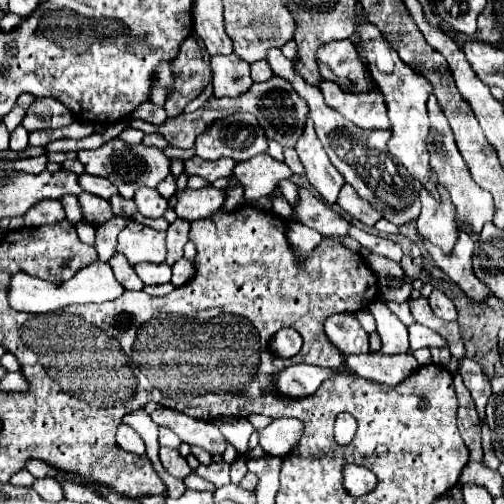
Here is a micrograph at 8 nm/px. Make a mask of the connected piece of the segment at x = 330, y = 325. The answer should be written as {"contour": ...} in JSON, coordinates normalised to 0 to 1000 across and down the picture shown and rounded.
{"contour":[[[700,621],[657,625],[645,641],[645,661],[681,704],[732,696],[732,661],[712,645]]]}

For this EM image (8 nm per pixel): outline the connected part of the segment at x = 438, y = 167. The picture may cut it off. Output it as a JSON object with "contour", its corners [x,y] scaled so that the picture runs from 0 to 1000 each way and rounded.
{"contour":[[[863,188],[851,192],[847,216],[851,216],[851,228],[855,228],[855,268],[847,272],[847,288],[851,288],[851,304],[855,304],[855,335],[867,343],[871,363],[895,383],[895,399],[907,411],[907,442],[911,442],[911,450],[923,458],[923,446],[935,442],[938,446],[938,470],[946,470],[946,462],[954,458],[954,450],[978,435],[974,383],[958,379],[935,355],[935,343],[927,339],[927,327],[919,323],[915,304],[907,300],[907,288],[903,288],[903,276],[895,268],[895,252],[887,244],[887,232],[879,228],[879,220],[875,220]]]}

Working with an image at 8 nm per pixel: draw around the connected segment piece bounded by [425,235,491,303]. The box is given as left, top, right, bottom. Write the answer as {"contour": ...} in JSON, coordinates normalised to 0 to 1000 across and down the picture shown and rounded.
{"contour":[[[911,466],[911,478],[899,494],[895,506],[883,506],[855,482],[843,482],[847,498],[855,502],[863,526],[911,569],[923,577],[927,589],[935,589],[942,601],[966,597],[974,577],[970,569],[958,569],[958,562],[942,550],[938,530],[935,530],[935,510],[938,510],[938,474],[931,466]]]}

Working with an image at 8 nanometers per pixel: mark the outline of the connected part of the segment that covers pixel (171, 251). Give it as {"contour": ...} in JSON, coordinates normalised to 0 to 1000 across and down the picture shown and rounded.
{"contour":[[[347,438],[331,454],[331,522],[343,526],[363,510],[363,486],[375,478],[375,442],[371,438]]]}

